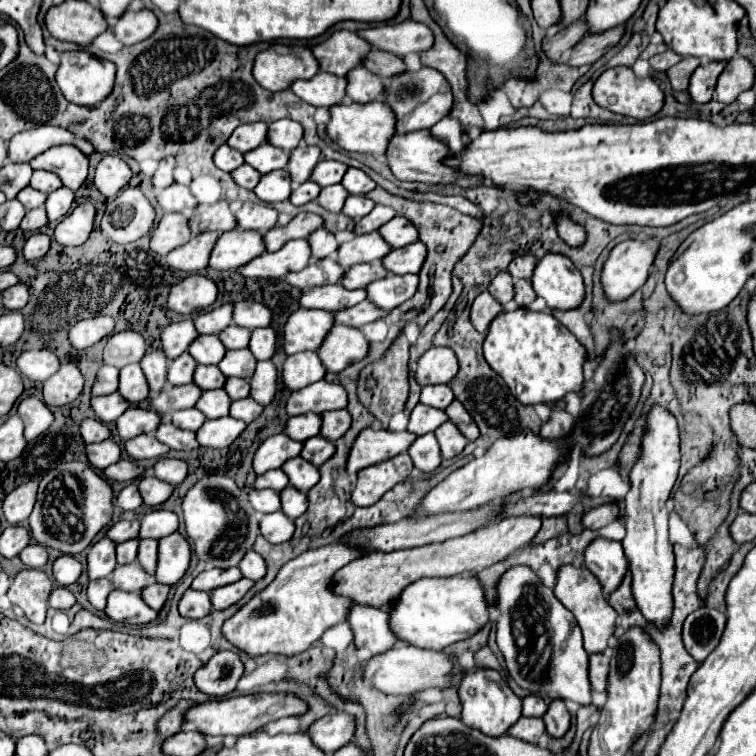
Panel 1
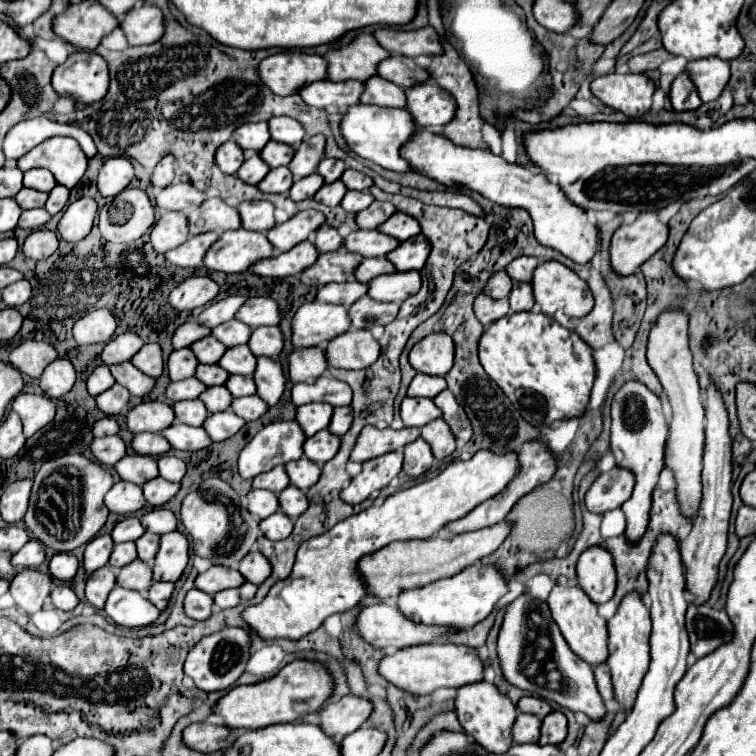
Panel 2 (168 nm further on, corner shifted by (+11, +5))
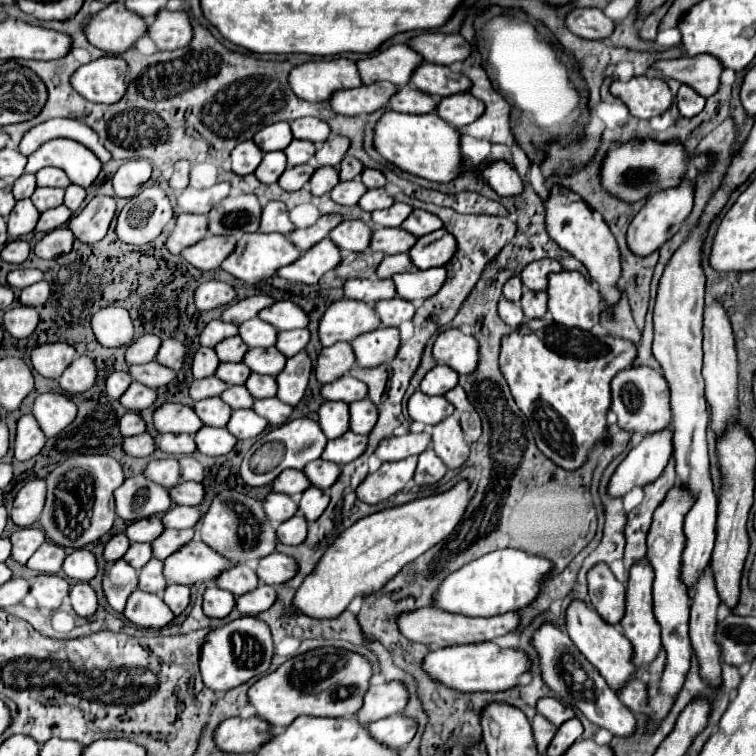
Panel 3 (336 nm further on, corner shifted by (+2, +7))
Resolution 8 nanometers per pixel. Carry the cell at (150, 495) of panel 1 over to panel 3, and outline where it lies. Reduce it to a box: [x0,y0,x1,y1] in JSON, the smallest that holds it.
[170,481,204,507]

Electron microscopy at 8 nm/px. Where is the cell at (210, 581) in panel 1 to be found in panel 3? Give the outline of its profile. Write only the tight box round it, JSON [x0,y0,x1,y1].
[216,565,260,597]

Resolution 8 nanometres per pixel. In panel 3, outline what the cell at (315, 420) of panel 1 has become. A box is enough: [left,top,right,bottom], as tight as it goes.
[318,401,350,439]

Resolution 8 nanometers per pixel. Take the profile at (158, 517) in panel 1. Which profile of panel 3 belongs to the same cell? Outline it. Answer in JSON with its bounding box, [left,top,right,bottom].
[162,505,200,529]

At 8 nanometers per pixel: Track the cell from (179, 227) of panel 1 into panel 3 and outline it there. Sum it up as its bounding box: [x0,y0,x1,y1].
[166,213,208,255]

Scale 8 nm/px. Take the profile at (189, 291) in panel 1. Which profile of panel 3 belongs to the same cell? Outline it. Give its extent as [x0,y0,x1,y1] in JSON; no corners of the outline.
[194,281,236,311]

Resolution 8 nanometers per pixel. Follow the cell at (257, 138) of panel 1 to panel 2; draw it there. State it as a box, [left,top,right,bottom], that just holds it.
[231,121,271,151]

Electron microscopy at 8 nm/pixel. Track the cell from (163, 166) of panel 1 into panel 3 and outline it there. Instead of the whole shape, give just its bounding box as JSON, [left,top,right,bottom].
[169,160,190,191]

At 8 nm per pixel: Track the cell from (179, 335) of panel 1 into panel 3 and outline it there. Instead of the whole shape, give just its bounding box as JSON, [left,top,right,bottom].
[200,319,238,347]

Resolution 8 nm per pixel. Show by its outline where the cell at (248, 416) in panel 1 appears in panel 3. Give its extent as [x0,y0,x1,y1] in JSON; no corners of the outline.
[254,397,292,427]

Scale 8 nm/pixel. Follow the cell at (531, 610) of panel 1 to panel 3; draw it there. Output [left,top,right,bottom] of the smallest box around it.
[534,623,636,737]

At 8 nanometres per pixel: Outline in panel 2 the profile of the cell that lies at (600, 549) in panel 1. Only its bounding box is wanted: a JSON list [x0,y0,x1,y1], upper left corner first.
[577,545,617,603]

